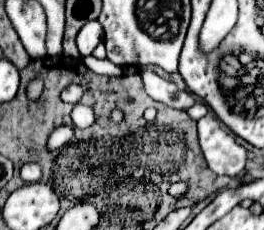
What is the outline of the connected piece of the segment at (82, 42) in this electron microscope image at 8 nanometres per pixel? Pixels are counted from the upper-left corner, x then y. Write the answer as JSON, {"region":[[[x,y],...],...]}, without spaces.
{"region":[[[89,21],[83,25],[83,29],[77,35],[77,47],[81,55],[91,55],[93,49],[101,43],[103,39],[103,27],[97,21]]]}

